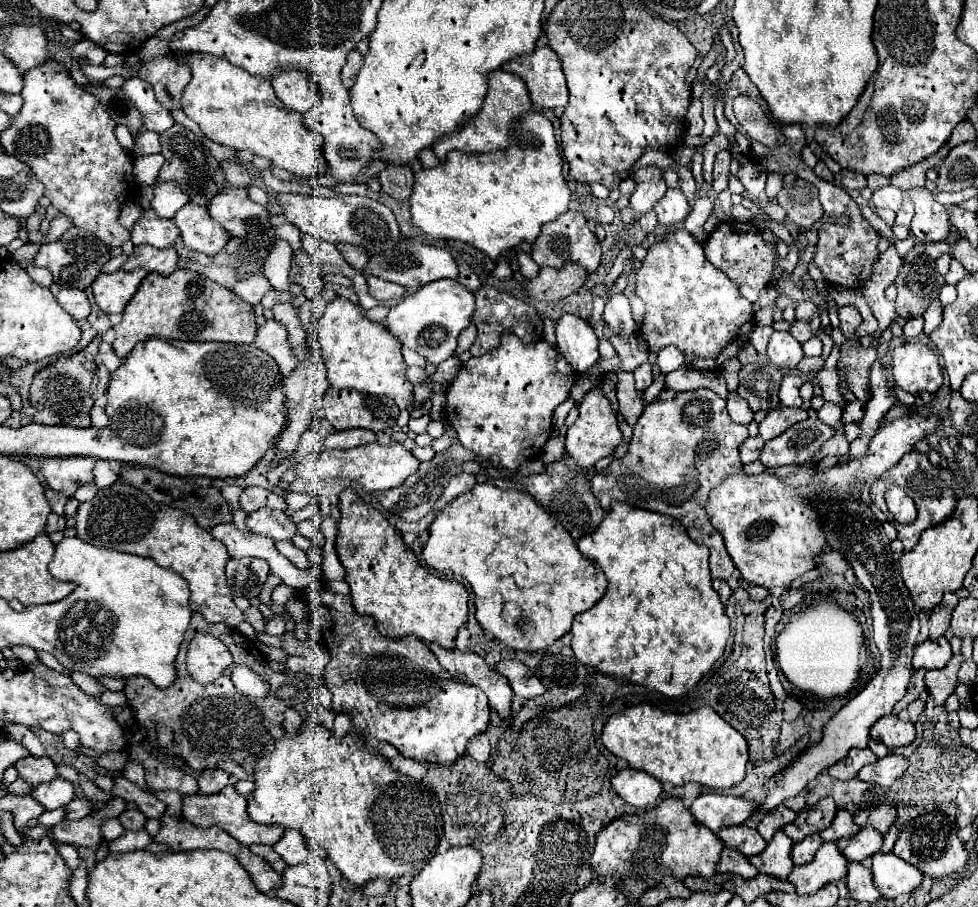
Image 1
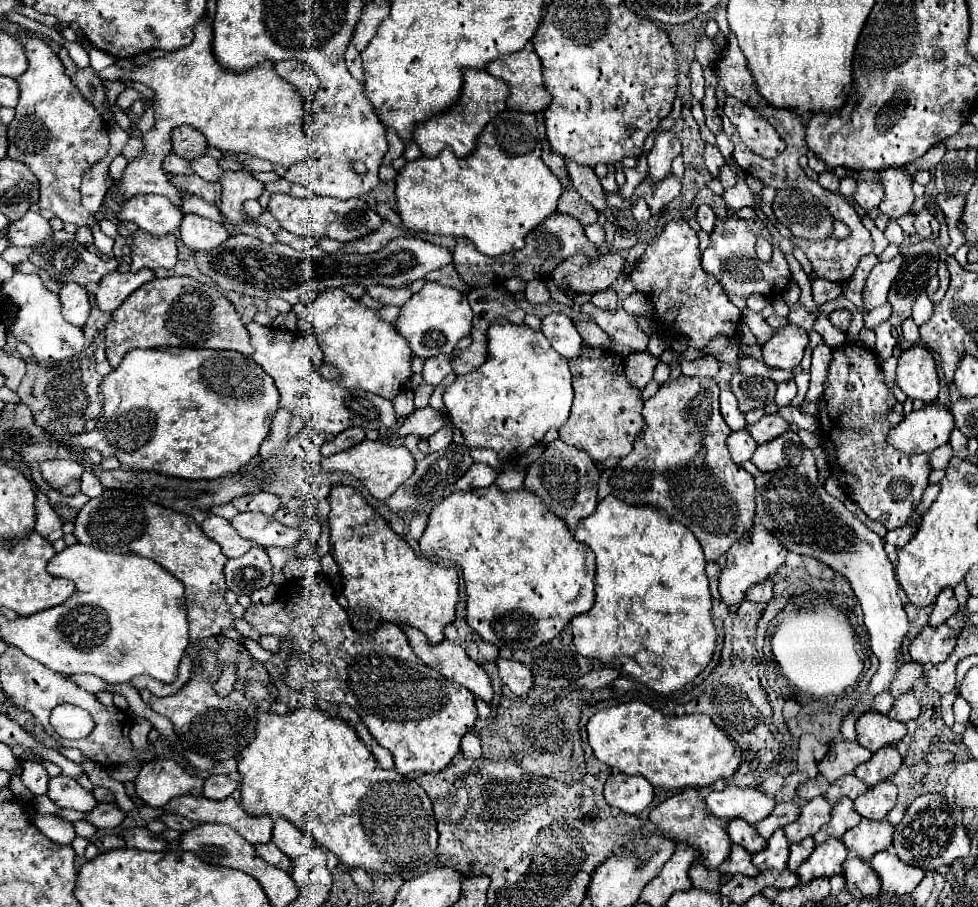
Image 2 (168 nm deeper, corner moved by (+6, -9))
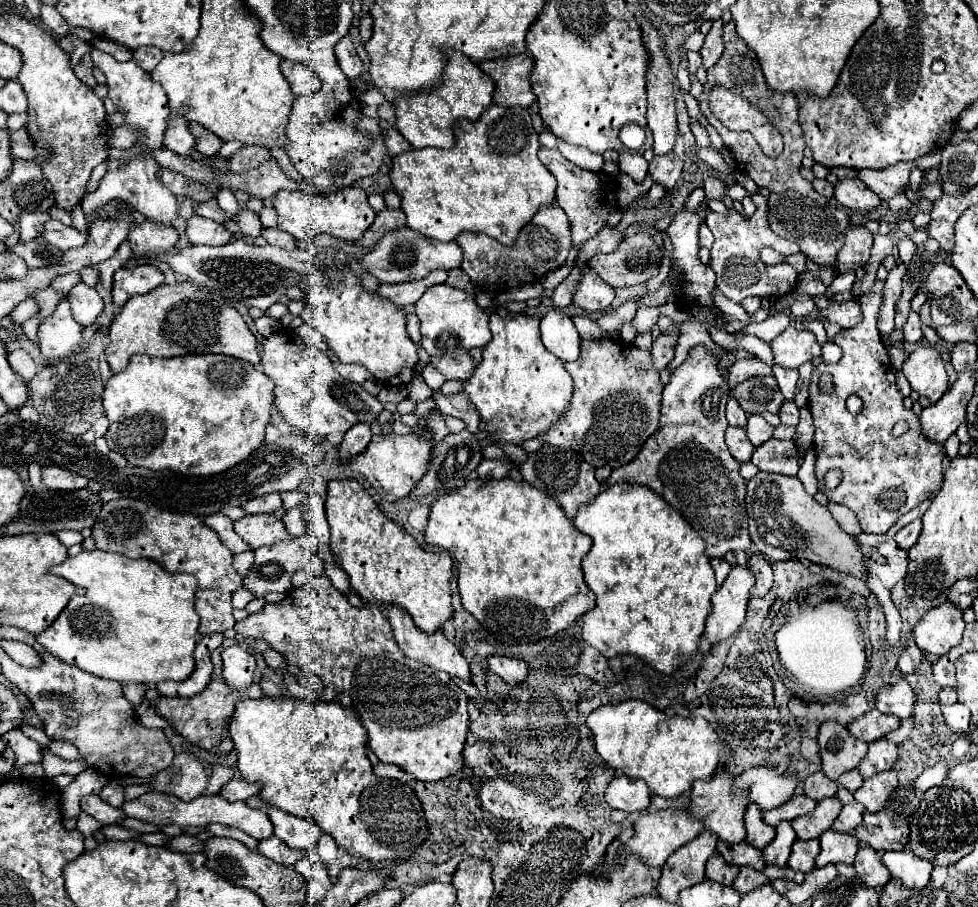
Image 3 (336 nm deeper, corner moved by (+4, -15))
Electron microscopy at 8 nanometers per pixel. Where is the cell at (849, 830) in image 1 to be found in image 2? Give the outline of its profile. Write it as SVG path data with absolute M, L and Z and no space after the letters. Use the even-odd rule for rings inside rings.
M842 798L842 800L838 800L838 802L834 804L834 808L832 808L832 820L830 820L830 824L826 824L826 826L814 836L814 840L816 840L816 842L822 842L822 840L828 838L828 836L842 836L846 830L854 828L854 826L860 822L860 818L862 818L862 816L854 810L852 800L850 800L850 798Z

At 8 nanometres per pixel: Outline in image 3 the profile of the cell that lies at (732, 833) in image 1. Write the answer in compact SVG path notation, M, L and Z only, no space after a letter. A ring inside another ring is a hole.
M748 808L744 814L744 824L746 824L746 842L752 844L758 850L764 850L772 840L774 840L774 830L768 828L762 820L760 808Z

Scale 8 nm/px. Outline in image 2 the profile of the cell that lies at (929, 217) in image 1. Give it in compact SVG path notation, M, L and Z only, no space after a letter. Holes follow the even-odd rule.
M902 166L882 170L880 184L884 188L884 200L882 200L880 210L888 216L906 214L914 202L912 180L906 178L906 170L902 170Z

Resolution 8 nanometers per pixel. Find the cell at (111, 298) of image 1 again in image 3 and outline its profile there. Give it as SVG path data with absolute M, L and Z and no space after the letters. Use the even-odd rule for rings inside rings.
M138 264L134 268L120 268L114 274L112 300L116 306L124 306L132 296L146 294L164 284L162 272L152 264Z

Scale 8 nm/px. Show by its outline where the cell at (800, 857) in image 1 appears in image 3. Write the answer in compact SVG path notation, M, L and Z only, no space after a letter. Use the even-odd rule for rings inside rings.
M796 840L788 866L796 872L810 872L814 868L814 858L818 856L818 840Z

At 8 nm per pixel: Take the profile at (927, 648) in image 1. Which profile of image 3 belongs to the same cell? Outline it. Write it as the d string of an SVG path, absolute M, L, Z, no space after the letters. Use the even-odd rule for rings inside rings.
M944 602L928 610L928 614L918 622L918 626L914 628L914 640L926 656L944 656L960 644L962 632L962 612L958 608L952 608L952 604Z

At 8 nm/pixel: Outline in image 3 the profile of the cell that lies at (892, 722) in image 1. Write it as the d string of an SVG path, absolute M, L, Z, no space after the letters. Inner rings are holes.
M876 708L848 724L850 734L854 738L860 738L860 740L868 742L868 744L874 742L874 740L884 738L886 734L890 734L890 732L894 732L898 728L900 728L900 718L890 716L890 714L882 714Z

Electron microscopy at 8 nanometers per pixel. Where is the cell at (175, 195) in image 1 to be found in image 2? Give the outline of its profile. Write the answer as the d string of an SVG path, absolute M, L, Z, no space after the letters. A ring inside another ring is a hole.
M184 192L184 204L182 204L180 210L182 210L184 214L196 212L196 214L200 214L200 216L206 216L206 218L214 220L214 222L220 222L220 220L222 220L222 214L220 214L220 210L218 210L214 204L208 204L208 202L204 202L202 198L198 198L198 196L194 196L194 194L188 194L188 192Z

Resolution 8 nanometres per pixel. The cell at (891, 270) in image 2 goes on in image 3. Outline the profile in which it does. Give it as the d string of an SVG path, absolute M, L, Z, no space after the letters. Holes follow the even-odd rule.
M876 280L872 290L860 296L858 302L864 320L858 326L834 336L834 344L842 348L842 358L836 364L820 364L814 368L808 400L816 428L814 450L818 488L830 502L848 506L858 516L862 532L868 534L886 534L902 514L936 494L942 486L944 460L944 446L922 436L918 416L904 408L902 394L894 384L894 368L876 328L878 312L884 300L884 286L886 282ZM826 372L832 374L834 392L824 392L820 386L820 374ZM850 394L862 398L862 412L850 414L846 410L846 398ZM900 420L908 422L908 432L896 438L892 428ZM832 468L842 470L842 482L838 488L828 490L824 474Z

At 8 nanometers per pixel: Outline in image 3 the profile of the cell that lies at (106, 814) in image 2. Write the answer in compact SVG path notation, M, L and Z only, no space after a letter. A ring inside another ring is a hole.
M148 792L148 794L142 794L140 798L132 800L132 802L124 802L122 812L128 818L138 818L138 820L156 826L178 824L180 828L186 828L186 826L204 828L206 824L218 822L218 824L226 824L226 826L234 826L238 830L244 830L248 836L252 836L256 840L264 840L264 838L272 836L272 822L270 822L270 818L268 818L268 814L264 810L248 808L244 802L230 804L222 796L200 796L196 800L182 802L176 796L164 796L164 794L158 794L158 792Z

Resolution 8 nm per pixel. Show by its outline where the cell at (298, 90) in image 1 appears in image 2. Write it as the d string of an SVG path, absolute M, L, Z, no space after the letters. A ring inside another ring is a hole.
M282 60L276 64L276 72L288 80L290 84L296 86L298 94L302 96L304 102L310 102L318 90L318 76L314 74L314 70L310 70L310 66L306 66L304 62L294 62L294 60Z

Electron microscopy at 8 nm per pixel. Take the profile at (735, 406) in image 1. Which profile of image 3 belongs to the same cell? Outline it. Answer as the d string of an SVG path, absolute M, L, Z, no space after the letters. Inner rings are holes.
M732 398L728 400L728 406L726 406L726 418L728 418L730 426L738 426L738 428L746 426L746 414L740 408L740 404L736 404L736 400L732 400Z

